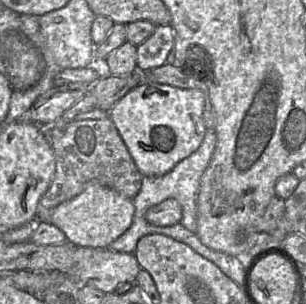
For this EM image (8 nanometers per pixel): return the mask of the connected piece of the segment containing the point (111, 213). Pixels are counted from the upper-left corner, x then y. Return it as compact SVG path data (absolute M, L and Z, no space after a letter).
M91 184L79 195L55 207L50 223L58 227L67 241L76 246L108 248L131 226L134 213L133 199L100 184Z

